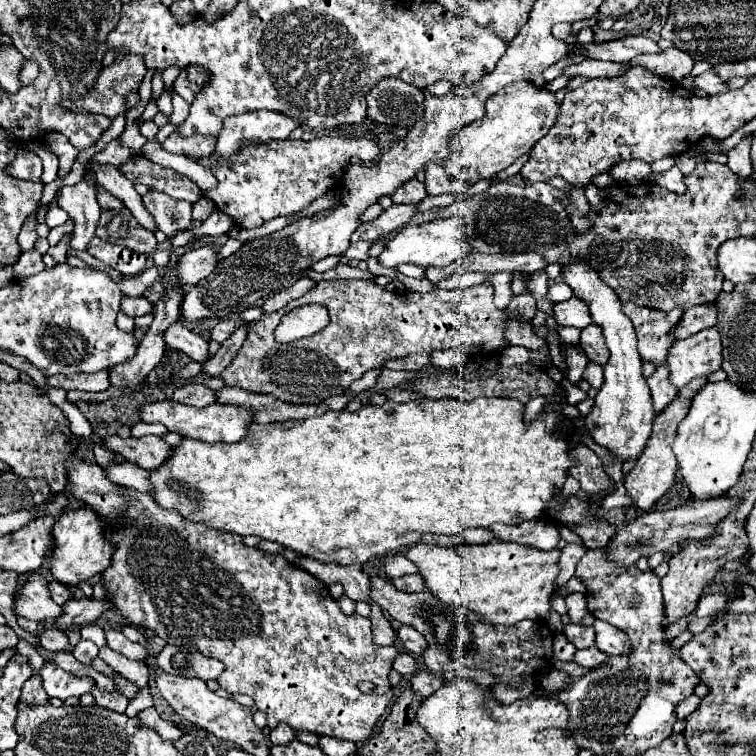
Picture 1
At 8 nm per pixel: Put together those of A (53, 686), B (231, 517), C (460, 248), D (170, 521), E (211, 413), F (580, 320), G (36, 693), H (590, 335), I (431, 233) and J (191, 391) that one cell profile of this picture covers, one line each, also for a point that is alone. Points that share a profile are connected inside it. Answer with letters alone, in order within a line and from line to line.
A
B
C I
D
E
F
G
H
J

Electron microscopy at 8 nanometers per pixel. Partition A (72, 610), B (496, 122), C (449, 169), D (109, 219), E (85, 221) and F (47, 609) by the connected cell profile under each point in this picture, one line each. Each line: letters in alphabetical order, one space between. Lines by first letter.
A
B C
D
E
F

